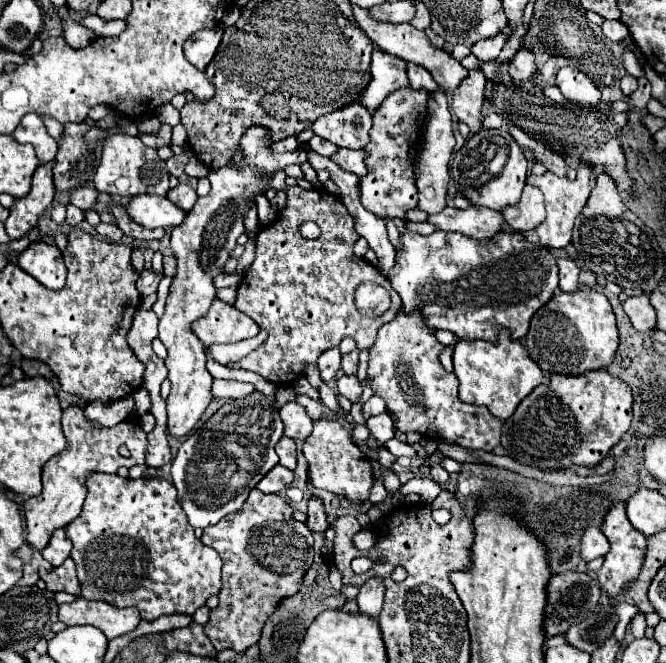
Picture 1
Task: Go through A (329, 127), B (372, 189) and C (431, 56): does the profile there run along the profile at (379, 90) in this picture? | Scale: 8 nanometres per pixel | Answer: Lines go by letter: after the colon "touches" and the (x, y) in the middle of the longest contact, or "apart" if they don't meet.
A: touches (365, 107)
B: touches (389, 96)
C: touches (391, 53)

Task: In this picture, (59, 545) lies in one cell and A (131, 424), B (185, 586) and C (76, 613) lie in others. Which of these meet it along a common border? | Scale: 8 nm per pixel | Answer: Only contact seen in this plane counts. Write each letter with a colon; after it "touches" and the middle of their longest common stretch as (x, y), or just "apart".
A: touches (50, 536)
B: touches (70, 540)
C: apart

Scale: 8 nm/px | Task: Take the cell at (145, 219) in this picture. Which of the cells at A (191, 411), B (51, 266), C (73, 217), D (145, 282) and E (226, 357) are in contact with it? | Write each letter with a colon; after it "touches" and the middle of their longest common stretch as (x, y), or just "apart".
A: touches (183, 222)
B: apart
C: apart
D: apart
E: apart

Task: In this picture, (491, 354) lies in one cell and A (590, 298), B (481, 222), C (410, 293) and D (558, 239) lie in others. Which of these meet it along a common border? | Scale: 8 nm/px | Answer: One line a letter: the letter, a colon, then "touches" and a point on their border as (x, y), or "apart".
A: touches (533, 359)
B: apart
C: touches (496, 337)
D: apart

